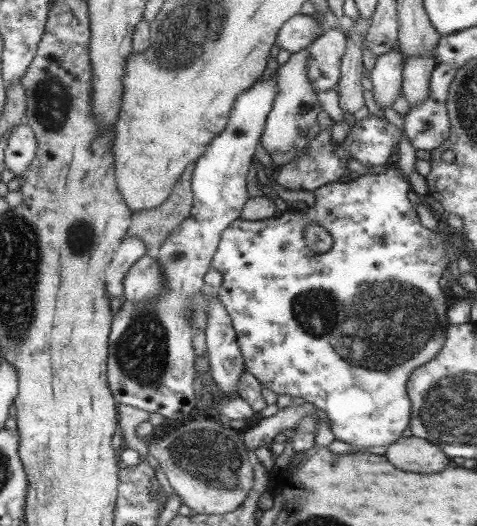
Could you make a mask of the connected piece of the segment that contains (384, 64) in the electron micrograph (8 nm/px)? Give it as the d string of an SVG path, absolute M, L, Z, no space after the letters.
M396 48L377 56L373 69L369 72L373 101L379 109L391 108L394 99L400 94L404 62Z

